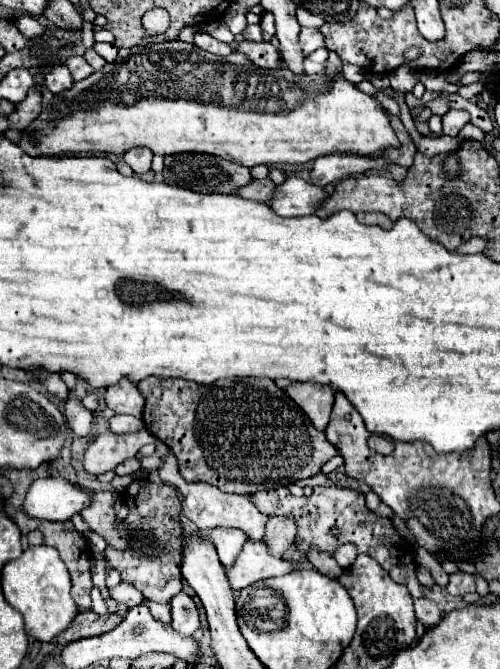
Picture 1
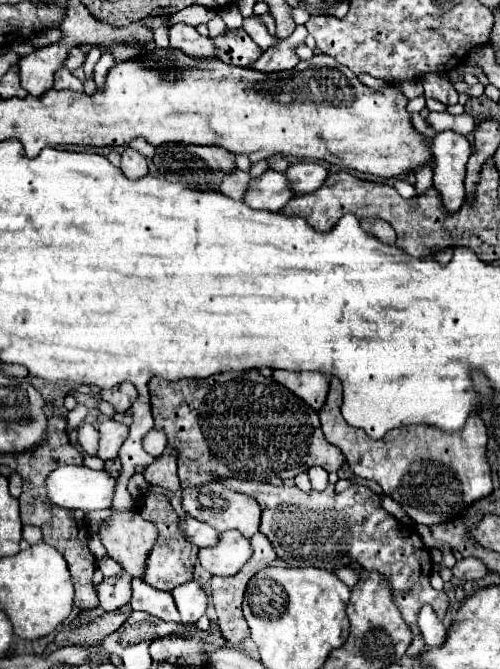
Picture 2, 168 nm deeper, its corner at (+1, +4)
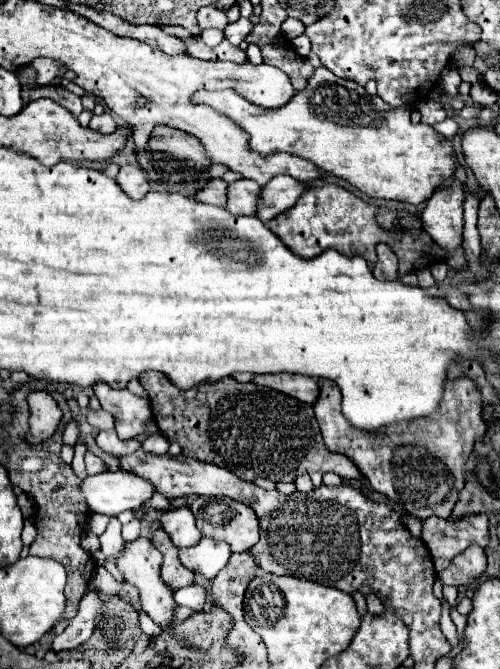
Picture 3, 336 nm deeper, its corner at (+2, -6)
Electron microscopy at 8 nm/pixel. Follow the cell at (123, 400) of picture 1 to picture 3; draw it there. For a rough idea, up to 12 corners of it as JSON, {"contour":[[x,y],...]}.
{"contour":[[95,384],[115,432],[133,438],[151,416],[149,400]]}

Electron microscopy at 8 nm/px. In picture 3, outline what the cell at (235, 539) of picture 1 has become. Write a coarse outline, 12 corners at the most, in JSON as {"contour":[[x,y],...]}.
{"contour":[[187,506],[163,512],[145,510],[147,522],[159,520],[177,548],[201,540]]}

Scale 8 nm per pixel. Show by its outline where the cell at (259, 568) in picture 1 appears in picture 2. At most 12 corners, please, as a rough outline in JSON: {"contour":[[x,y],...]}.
{"contour":[[238,530],[198,550],[202,568],[236,574],[250,560],[250,542]]}

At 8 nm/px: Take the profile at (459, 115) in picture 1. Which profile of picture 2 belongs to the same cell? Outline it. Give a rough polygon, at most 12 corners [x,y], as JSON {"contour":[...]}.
{"contour":[[456,132],[432,140],[434,188],[452,214],[460,210],[468,140]]}

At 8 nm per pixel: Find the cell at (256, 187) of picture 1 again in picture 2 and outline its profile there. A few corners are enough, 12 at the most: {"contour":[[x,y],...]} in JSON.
{"contour":[[234,170],[222,178],[220,192],[242,200],[250,174]]}

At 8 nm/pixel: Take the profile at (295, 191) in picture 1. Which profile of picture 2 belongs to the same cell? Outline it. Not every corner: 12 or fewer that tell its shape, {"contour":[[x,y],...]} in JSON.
{"contour":[[282,172],[250,182],[244,202],[278,212],[296,194]]}

